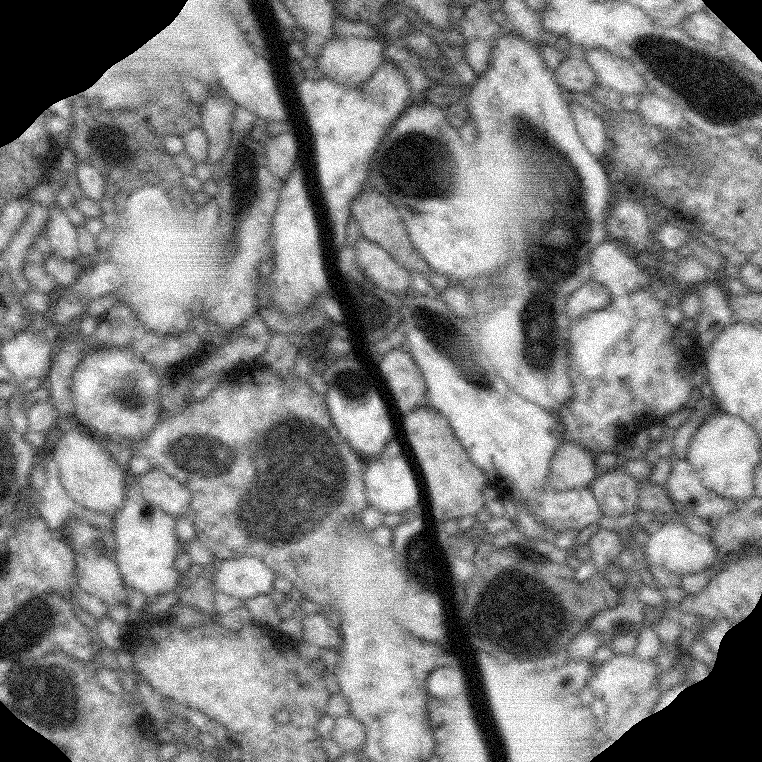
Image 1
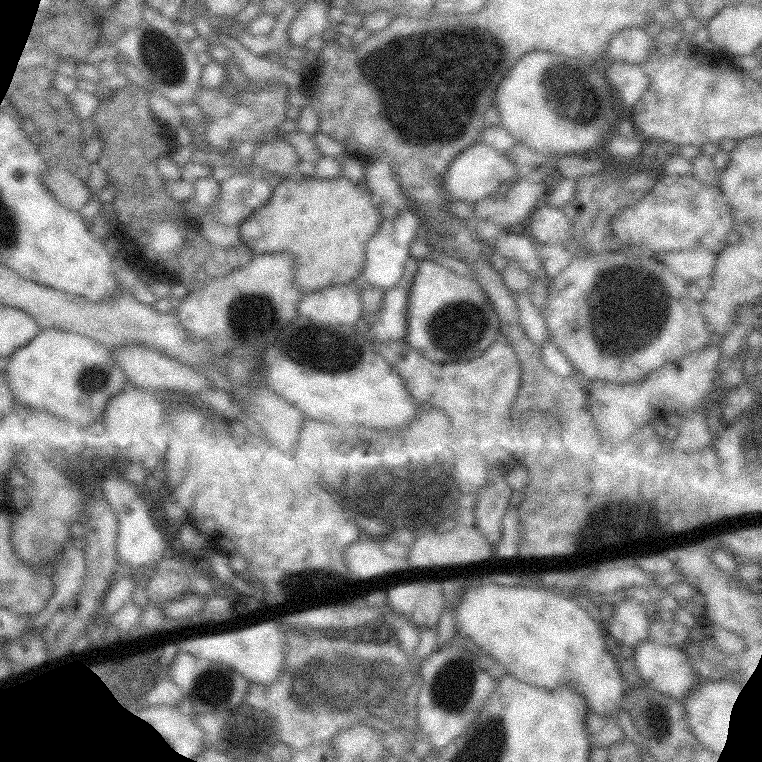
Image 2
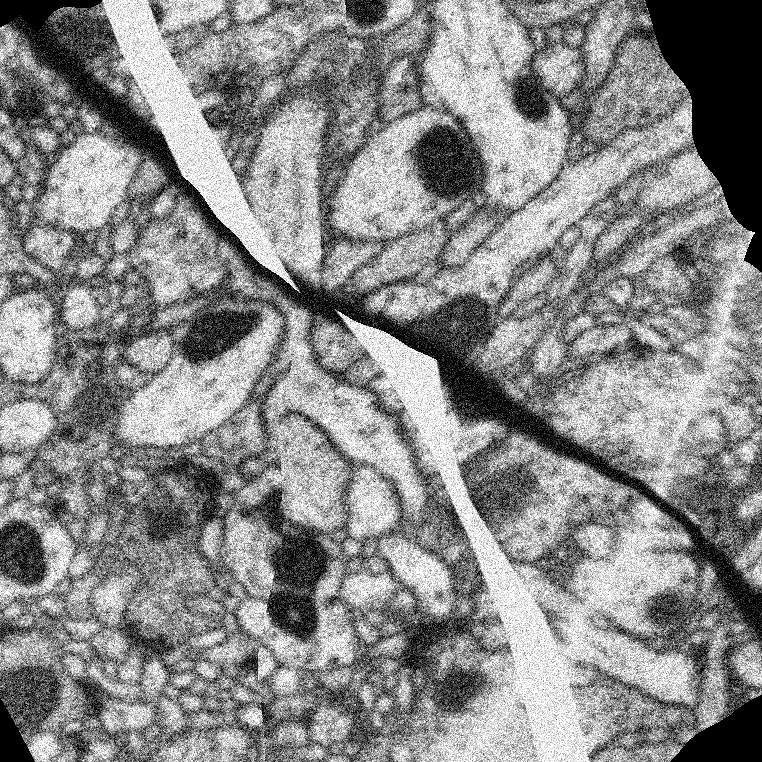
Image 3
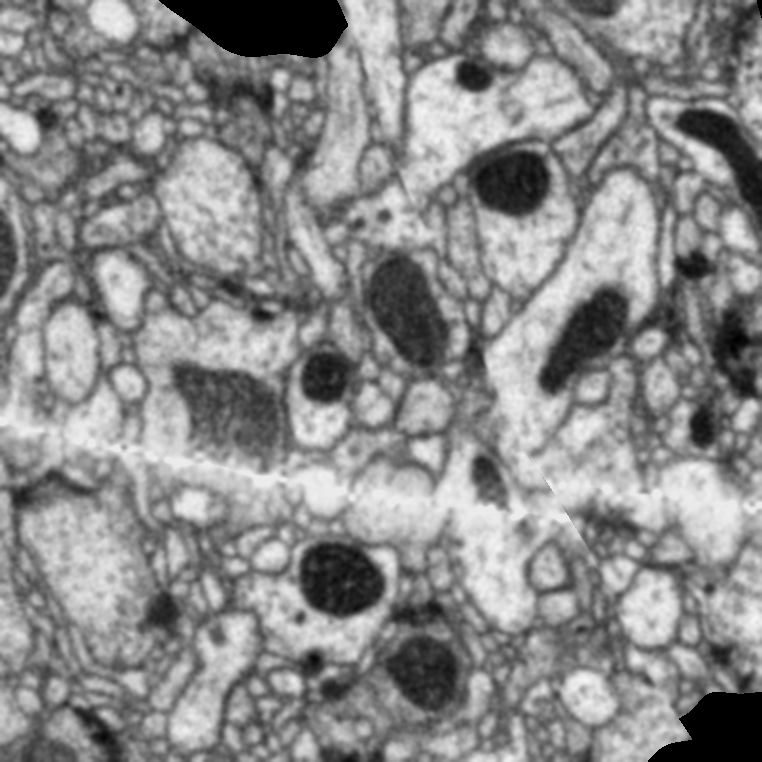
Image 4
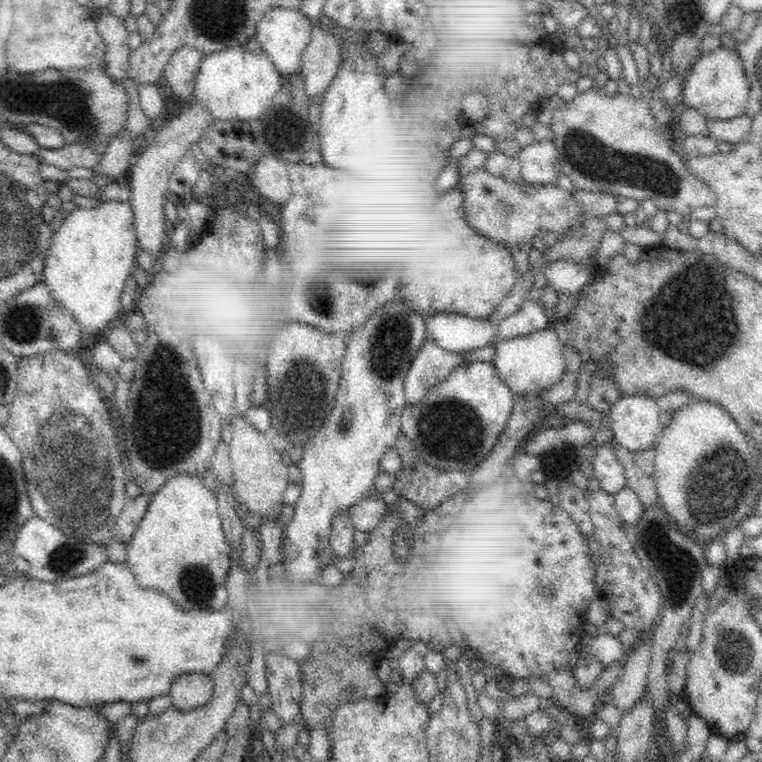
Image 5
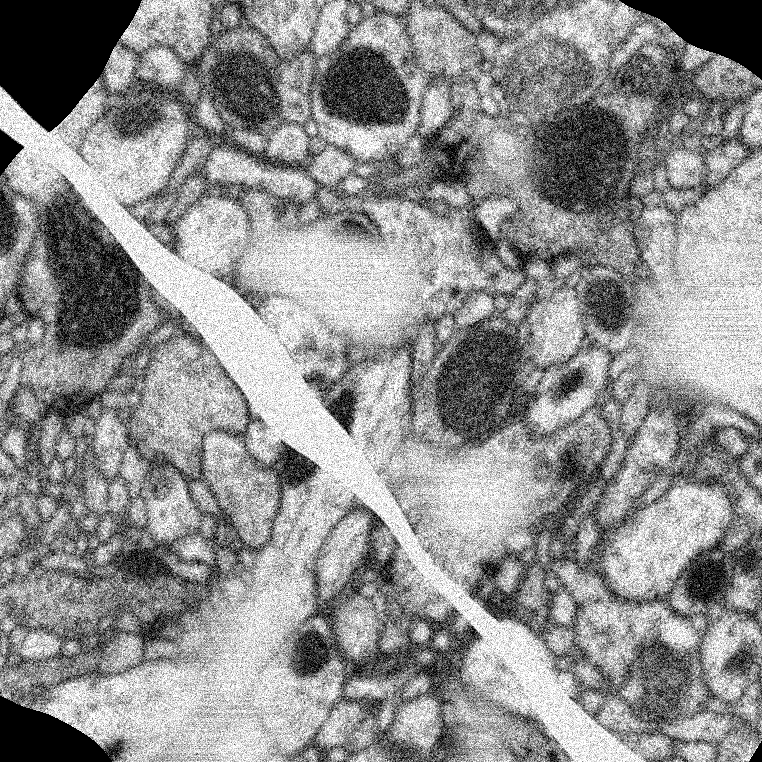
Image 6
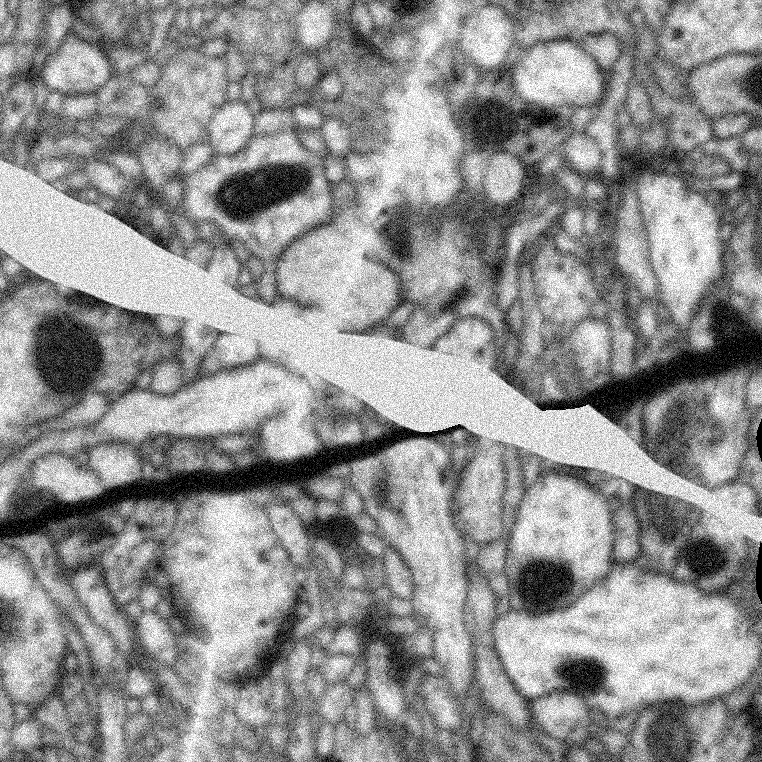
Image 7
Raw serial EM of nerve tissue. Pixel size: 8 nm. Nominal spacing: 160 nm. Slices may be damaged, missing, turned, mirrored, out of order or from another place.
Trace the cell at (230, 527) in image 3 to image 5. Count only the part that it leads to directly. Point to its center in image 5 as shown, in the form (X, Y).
(510, 215)

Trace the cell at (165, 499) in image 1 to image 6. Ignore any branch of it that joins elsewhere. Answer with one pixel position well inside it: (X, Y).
(288, 144)

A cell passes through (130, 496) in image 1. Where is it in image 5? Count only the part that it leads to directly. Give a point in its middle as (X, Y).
(636, 420)

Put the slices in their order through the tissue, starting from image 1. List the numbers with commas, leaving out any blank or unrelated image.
1, 4, 3, 7, 5, 2, 6

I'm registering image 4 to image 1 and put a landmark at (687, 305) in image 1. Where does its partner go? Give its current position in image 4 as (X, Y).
(677, 448)

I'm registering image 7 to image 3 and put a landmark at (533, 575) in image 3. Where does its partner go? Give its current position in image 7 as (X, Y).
(138, 428)

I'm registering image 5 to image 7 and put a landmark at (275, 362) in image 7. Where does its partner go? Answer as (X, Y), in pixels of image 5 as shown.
(490, 329)

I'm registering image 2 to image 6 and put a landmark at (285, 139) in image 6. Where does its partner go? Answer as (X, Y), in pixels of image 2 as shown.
(564, 231)

